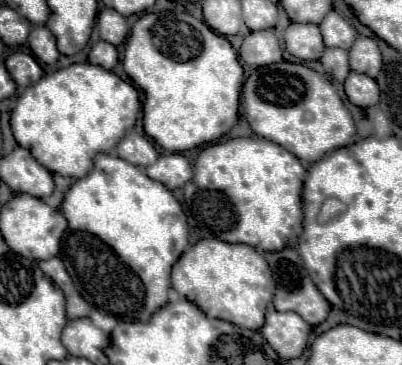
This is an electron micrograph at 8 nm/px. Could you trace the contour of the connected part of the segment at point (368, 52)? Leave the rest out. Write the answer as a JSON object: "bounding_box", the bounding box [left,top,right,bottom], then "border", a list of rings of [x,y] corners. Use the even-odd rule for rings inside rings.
{"bounding_box":[350,36,382,78],"border":[[[358,36],[356,42],[350,48],[350,68],[360,74],[368,74],[370,78],[376,78],[382,70],[382,54],[376,44],[376,40]]]}

